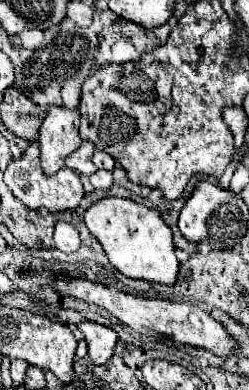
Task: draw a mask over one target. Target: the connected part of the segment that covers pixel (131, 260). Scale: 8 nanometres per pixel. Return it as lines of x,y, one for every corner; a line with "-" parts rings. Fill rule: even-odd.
104,197
92,203
84,213
84,223
90,233
100,241
110,263
132,279
174,285
178,277
178,259
174,255
172,231
164,223
160,211
148,209
122,197

